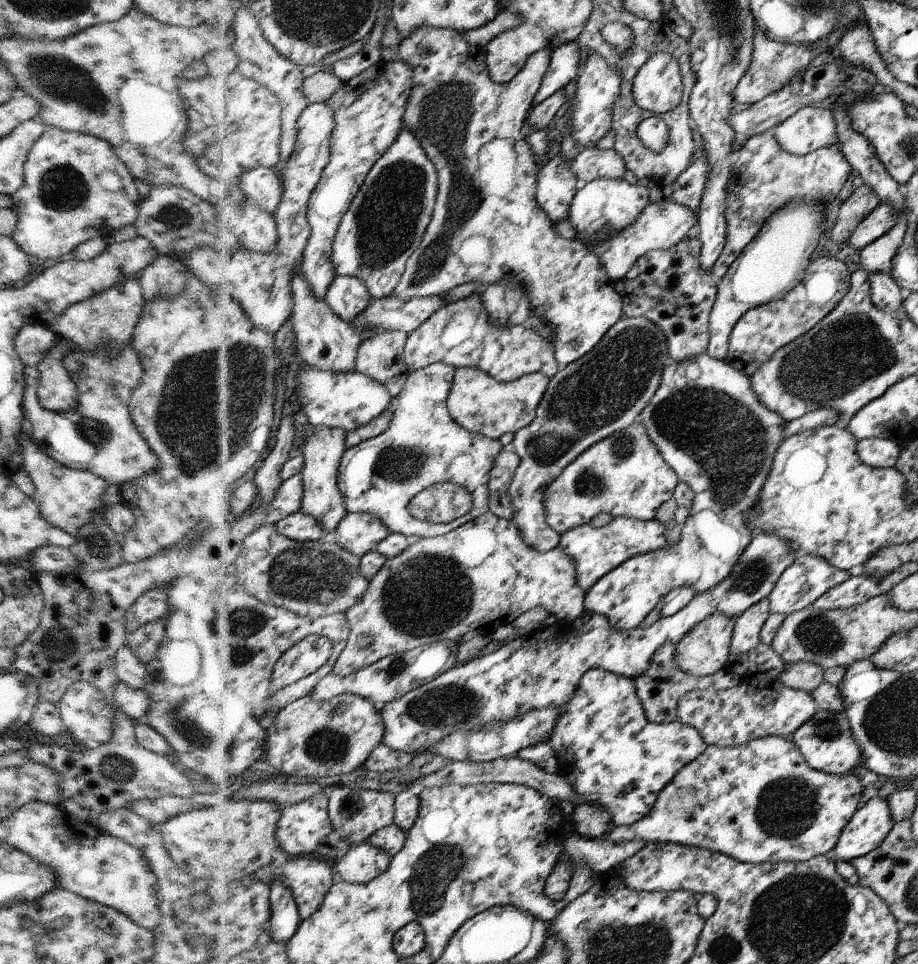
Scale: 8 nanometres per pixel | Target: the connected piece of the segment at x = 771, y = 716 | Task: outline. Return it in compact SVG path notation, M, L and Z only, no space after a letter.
M779 680L742 681L728 690L694 690L682 696L678 722L698 729L709 745L738 746L766 736L792 736L818 712L811 693L784 686Z

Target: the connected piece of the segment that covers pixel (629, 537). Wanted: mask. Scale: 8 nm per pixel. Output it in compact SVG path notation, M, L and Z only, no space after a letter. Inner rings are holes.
M630 517L612 518L602 528L594 528L592 524L584 524L584 526L576 526L568 532L564 532L561 534L561 542L558 543L558 546L562 548L562 552L566 552L572 558L574 568L576 568L574 574L576 574L578 586L588 593L594 584L602 579L602 576L613 571L625 560L647 552L656 552L656 550L666 547L665 529L666 527L655 518L652 520Z

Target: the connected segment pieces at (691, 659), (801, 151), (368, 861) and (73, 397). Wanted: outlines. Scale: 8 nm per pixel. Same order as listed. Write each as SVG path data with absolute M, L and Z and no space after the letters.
M714 614L694 626L693 630L688 632L676 645L675 657L678 661L678 668L696 678L704 678L704 676L716 674L719 670L726 668L736 619L726 614Z
M812 105L797 110L771 131L781 147L794 155L804 156L814 150L839 144L834 113Z
M362 843L351 849L335 863L337 874L354 884L369 883L390 870L393 855L374 843Z
M56 335L52 348L44 354L40 364L35 369L40 373L37 388L40 404L44 409L52 412L70 412L70 407L75 405L78 399L78 389L64 366L64 356L72 352L78 346Z

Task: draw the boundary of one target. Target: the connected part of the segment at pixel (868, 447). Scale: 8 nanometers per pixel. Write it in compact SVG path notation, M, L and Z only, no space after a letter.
M857 439L857 442L857 454L870 468L894 467L901 455L900 444L890 439Z

